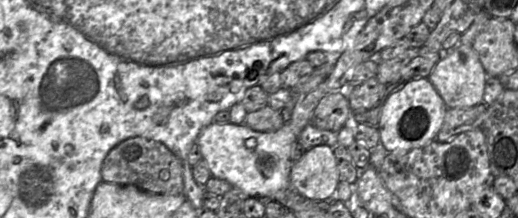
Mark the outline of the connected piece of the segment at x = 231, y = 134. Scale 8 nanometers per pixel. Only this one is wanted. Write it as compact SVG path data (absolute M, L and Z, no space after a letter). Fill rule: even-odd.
M321 83L308 94L296 95L291 119L276 131L259 132L244 123L212 122L207 125L200 132L197 144L212 176L227 181L232 189L249 197L270 198L278 191L286 191L290 187L290 171L294 164L291 160L293 145L298 142L300 133L310 123L314 109L326 94Z

